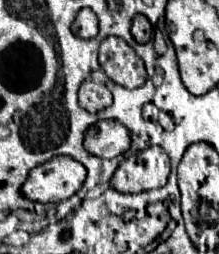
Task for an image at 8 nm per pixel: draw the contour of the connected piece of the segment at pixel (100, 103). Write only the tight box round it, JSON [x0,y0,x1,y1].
[79,80,113,114]

